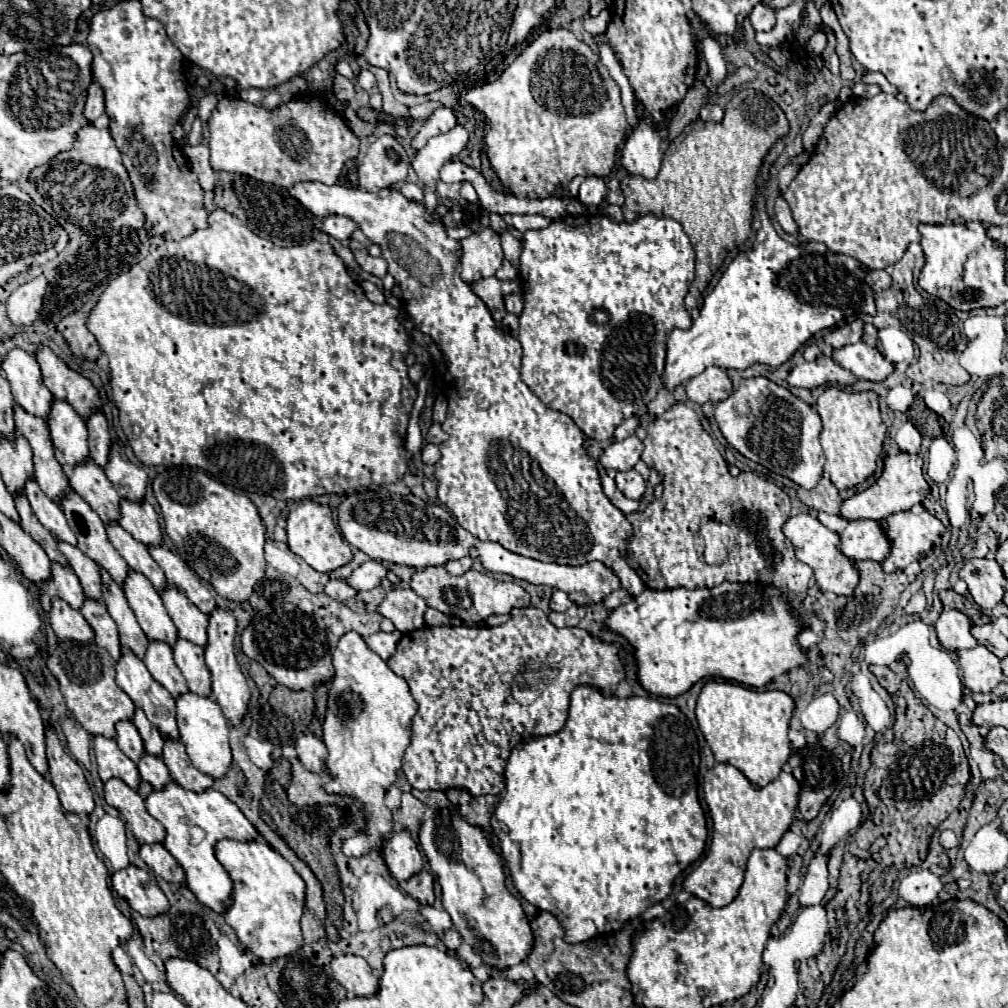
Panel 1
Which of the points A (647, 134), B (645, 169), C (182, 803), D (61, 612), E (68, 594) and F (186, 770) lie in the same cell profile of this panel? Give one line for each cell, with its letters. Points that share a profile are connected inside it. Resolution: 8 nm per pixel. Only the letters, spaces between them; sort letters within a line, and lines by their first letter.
A B
C
D
E
F

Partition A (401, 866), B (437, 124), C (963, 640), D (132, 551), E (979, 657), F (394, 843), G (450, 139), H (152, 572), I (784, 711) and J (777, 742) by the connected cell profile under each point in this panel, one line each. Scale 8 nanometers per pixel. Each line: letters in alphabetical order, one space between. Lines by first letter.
A F
B
C
D H
E
G
I J

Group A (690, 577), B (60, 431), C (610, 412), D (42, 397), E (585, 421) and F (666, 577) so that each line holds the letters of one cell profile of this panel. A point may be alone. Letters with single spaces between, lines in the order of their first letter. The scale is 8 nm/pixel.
A F
B
C E
D

